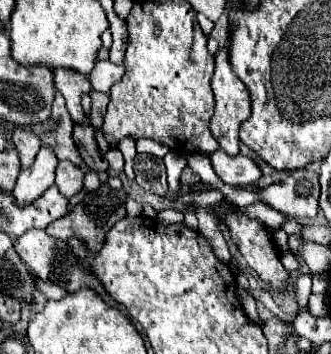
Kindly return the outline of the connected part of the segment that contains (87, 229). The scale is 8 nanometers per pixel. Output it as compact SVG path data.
M102 184L96 192L90 192L84 196L82 202L78 202L70 214L66 214L64 218L48 224L46 232L54 238L60 238L60 240L66 240L70 236L76 236L84 242L88 242L88 248L92 252L98 252L100 246L104 244L104 234L118 222L126 216L126 192L124 190L114 190L114 188L108 188L106 184Z

